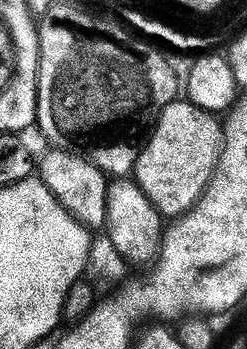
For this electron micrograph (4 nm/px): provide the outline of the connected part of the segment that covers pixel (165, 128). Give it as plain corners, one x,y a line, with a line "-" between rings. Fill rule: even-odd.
180,98
164,106
158,119
153,124
151,137
146,137
142,145
139,160
133,164
133,180
137,187
147,196
149,203
159,212
160,217
182,218
195,207
203,196
204,190
215,176
215,168
219,164
219,156
223,153
225,128
218,124
212,113
201,110
196,104

